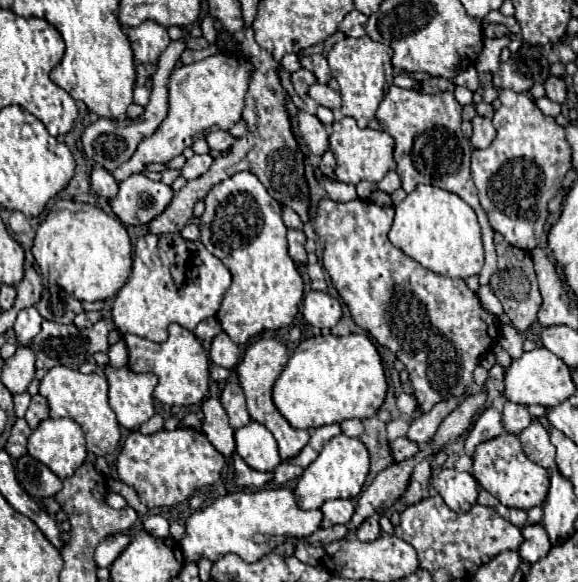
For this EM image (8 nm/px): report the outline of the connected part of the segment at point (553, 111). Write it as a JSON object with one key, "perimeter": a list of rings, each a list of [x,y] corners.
{"perimeter":[[[546,96],[544,98],[538,98],[536,100],[536,106],[546,114],[546,116],[552,116],[552,118],[556,118],[558,114],[560,114],[560,104],[558,102],[552,102],[552,100],[548,100]]]}

